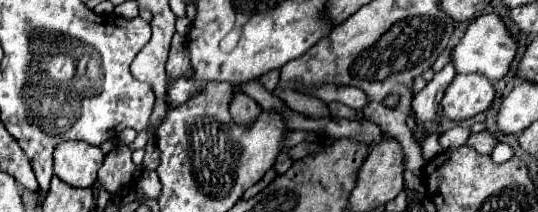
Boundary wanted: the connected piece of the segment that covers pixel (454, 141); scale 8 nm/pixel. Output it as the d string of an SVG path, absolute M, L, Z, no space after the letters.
M454 126L454 128L446 130L446 132L442 132L442 134L438 136L438 142L440 142L440 146L442 146L444 150L452 150L452 148L460 148L460 146L464 146L464 142L466 142L468 136L470 136L468 128Z

